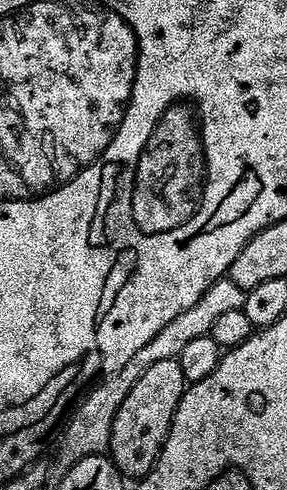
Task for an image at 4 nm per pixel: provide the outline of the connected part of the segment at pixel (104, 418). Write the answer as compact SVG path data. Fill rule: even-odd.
M229 278L216 281L200 298L200 302L196 306L192 306L192 310L184 310L184 314L180 314L180 318L176 318L176 322L168 322L168 326L164 326L164 330L160 330L160 334L156 334L156 338L152 338L152 342L148 342L148 346L144 346L144 350L139 350L129 360L128 366L124 366L124 370L106 377L100 386L93 388L90 391L90 397L79 408L74 409L70 423L67 424L65 433L57 445L57 447L59 446L59 473L71 472L74 466L84 458L106 456L112 442L112 426L116 422L116 414L120 410L120 406L124 406L124 398L128 398L128 394L132 394L132 386L136 386L136 382L140 382L140 378L144 378L144 374L148 370L152 370L152 366L156 366L156 362L177 360L184 354L185 348L190 343L196 342L196 338L211 335L216 321L223 314L232 314L232 310L245 309L246 294L243 288L236 286L236 282L232 282Z

